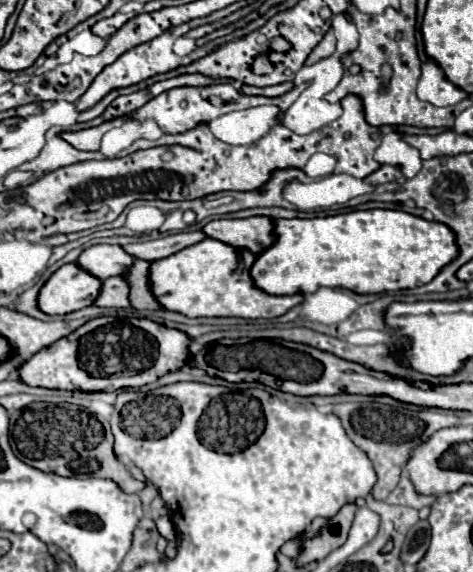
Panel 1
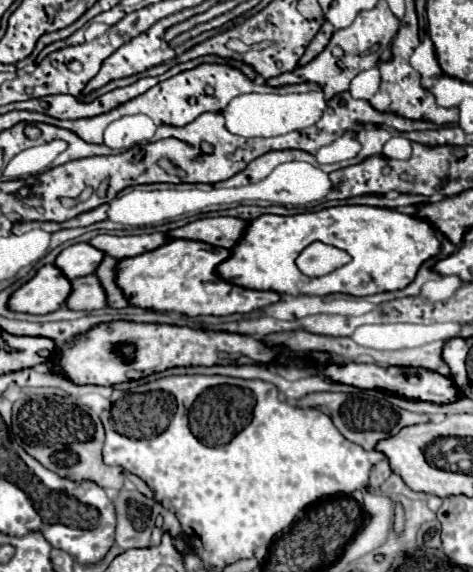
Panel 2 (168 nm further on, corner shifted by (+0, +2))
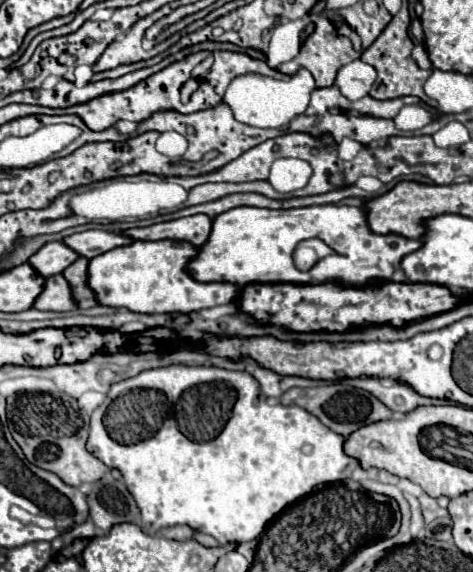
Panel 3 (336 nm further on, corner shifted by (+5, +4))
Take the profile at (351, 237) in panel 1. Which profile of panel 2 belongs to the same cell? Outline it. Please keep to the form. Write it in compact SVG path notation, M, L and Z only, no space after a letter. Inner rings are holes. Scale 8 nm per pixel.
M338 205L316 213L298 215L260 215L250 219L244 237L232 247L232 257L220 265L220 277L234 285L258 291L274 291L280 295L324 295L348 293L356 297L376 295L382 291L404 289L416 277L420 265L440 251L440 241L428 221L380 209L370 205ZM312 241L332 243L344 249L352 261L328 275L306 277L296 267L298 253Z

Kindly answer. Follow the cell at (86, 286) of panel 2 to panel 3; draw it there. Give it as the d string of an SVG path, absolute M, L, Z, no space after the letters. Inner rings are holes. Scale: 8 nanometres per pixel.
M53 275L47 279L47 287L43 289L43 295L35 301L35 309L43 311L75 311L77 301L73 297L73 289L69 281L63 275Z

